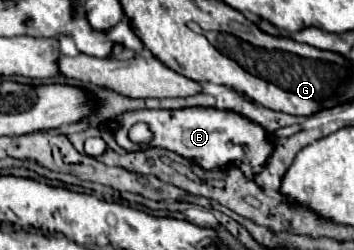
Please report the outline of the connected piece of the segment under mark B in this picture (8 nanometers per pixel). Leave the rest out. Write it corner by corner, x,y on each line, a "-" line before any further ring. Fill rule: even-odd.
183,107
183,109
139,109
139,111
127,111
123,115
117,115
115,119
105,119
97,123
99,131
109,133
119,147
125,151
135,151
131,139
127,137
127,131
135,123
147,123
153,131
153,141
149,147
143,149
155,149
161,147
165,151
173,151
179,157
189,159
197,167
205,171
225,171
233,161
243,161
249,165
251,173
257,175
263,171
267,159
275,151
275,137
261,125
249,121
247,117
235,113
235,111
225,111
225,109
215,109
215,107
-
111,123
117,123
119,129
113,129

